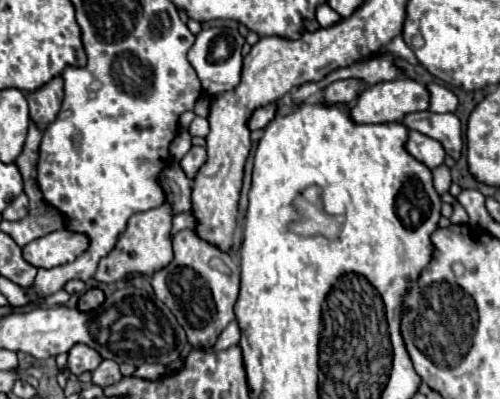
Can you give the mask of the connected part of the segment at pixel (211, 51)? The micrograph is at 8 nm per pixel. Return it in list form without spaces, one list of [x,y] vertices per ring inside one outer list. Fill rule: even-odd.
[[[206,28],[196,36],[196,42],[188,54],[190,64],[194,66],[202,88],[208,94],[220,94],[226,90],[232,90],[240,82],[240,70],[242,70],[242,44],[246,40],[238,34],[232,32],[228,36],[222,36],[222,28]]]

